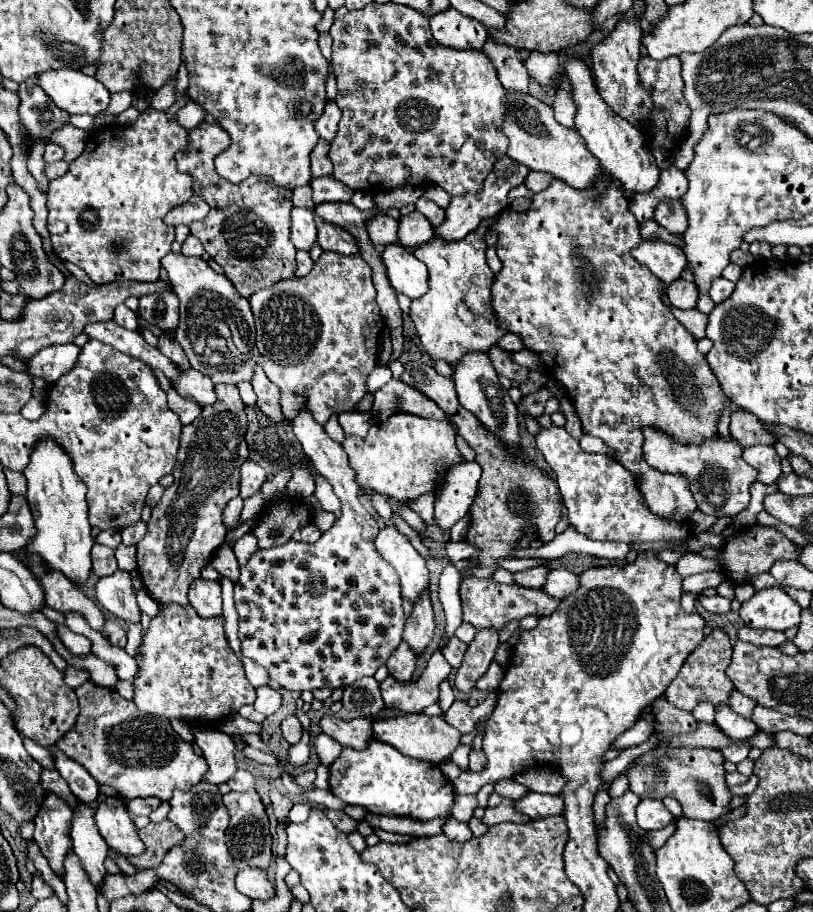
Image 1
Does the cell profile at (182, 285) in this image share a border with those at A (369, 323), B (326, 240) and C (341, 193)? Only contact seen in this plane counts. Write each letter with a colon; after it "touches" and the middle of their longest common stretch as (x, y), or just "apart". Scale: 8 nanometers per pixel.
A: touches (255, 330)
B: apart
C: apart

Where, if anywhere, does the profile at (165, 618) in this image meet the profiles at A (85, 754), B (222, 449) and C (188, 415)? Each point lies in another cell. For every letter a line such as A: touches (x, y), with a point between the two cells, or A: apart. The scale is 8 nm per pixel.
A: touches (148, 712)
B: touches (174, 602)
C: apart

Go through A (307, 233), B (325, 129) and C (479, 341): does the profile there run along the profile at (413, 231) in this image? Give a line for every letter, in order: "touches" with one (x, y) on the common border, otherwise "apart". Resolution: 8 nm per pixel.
A: apart
B: apart
C: touches (424, 242)

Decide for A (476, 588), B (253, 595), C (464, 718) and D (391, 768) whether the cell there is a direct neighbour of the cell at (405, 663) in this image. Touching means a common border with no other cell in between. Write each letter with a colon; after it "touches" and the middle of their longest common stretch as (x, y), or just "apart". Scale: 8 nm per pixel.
A: apart
B: touches (392, 652)
C: apart
D: apart

